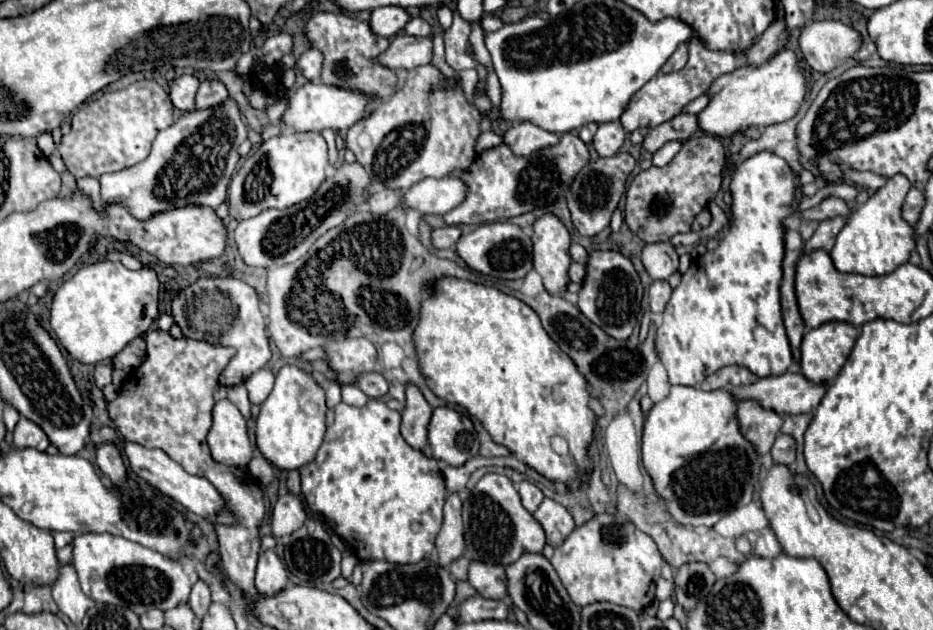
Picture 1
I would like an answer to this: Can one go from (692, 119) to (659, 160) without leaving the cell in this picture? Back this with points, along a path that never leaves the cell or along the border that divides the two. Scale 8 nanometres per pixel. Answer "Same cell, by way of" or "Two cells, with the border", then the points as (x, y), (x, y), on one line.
Two cells, with the border (653, 153), (656, 152), (656, 150), (659, 150), (662, 146), (664, 146), (666, 142), (680, 141), (682, 143)

